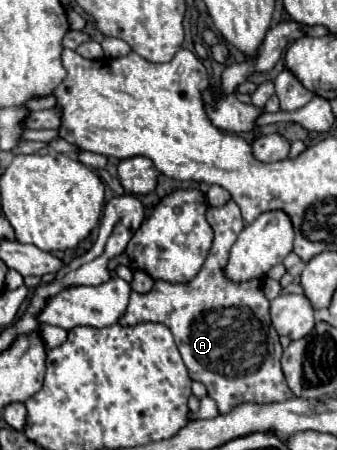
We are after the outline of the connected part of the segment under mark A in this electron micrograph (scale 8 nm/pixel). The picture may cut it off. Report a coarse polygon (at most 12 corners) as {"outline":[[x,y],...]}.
{"outline":[[244,219],[182,285],[132,291],[120,325],[164,323],[222,415],[292,399],[262,279],[224,273]]}

